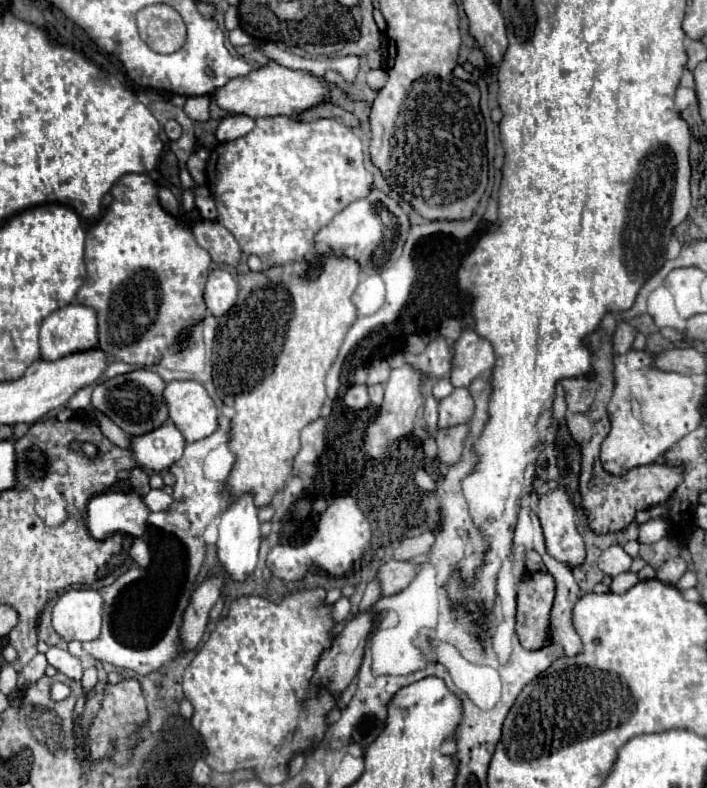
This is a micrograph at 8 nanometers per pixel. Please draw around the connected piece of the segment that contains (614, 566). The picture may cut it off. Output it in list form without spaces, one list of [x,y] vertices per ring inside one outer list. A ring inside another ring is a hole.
[[[610,545],[606,551],[602,551],[598,559],[598,567],[610,577],[626,573],[630,565],[632,565],[632,557],[620,545]]]

